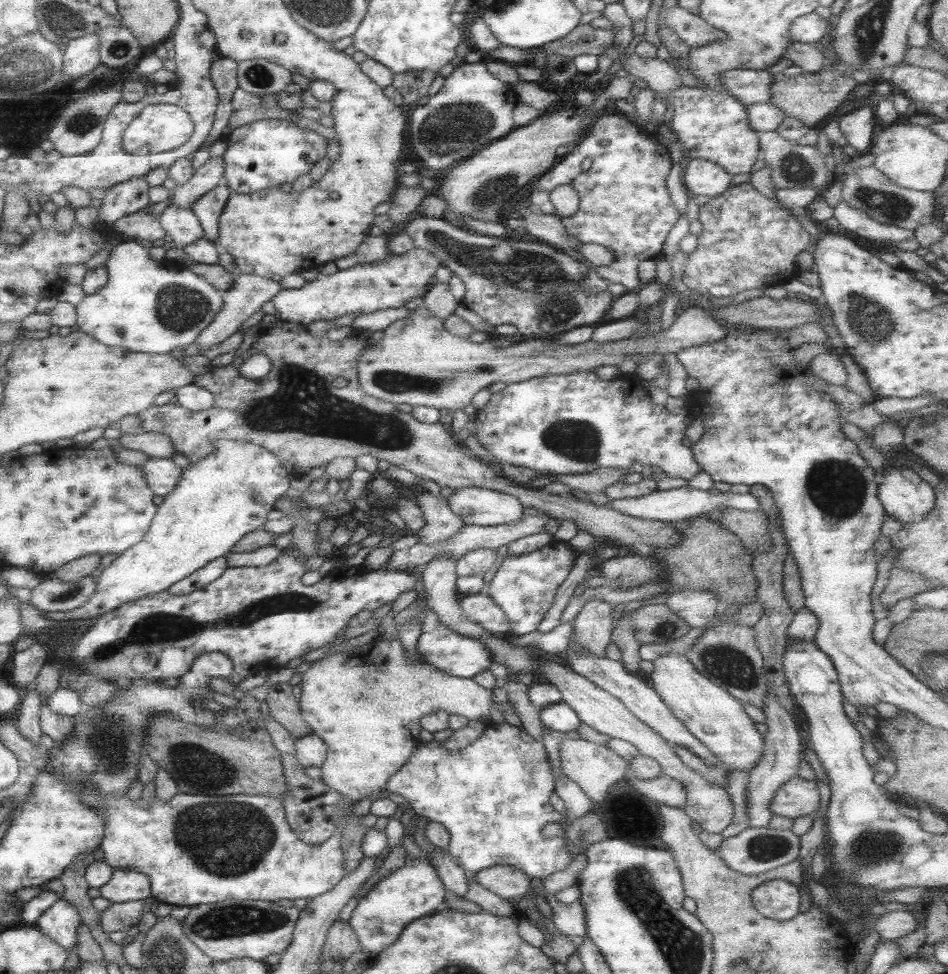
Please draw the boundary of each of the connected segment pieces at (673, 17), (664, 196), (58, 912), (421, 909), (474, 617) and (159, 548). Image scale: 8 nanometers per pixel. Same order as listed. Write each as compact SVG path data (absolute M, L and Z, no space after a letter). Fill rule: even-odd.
M677 4L659 8L658 26L673 30L690 48L698 48L725 37L722 31L710 26L700 15L684 10Z
M610 114L594 119L590 128L573 145L571 151L557 160L553 168L538 180L536 190L534 188L528 201L530 206L544 215L556 216L554 205L550 202L550 192L558 186L572 186L579 196L579 207L572 216L560 218L565 231L570 238L582 242L582 245L600 244L614 254L615 260L612 265L596 269L588 268L585 280L581 283L589 295L606 289L610 284L622 284L628 292L638 291L644 285L637 273L640 262L661 257L668 232L680 217L667 190L666 178L672 166L670 152L668 148L659 144L657 136L646 132L623 114ZM586 158L592 160L592 166L587 172L582 172L581 164Z
M60 898L40 916L34 926L69 953L77 948L81 923L82 917L76 907Z
M406 853L404 864L390 874L376 881L371 889L359 900L347 922L359 940L359 951L372 952L377 956L396 942L408 923L426 915L432 915L445 906L445 888L440 875L430 866L424 854L413 858Z
M485 592L461 596L460 609L468 621L478 623L494 636L506 637L510 633L506 614Z
M217 440L213 452L182 470L174 490L157 506L147 533L100 573L90 600L76 610L41 612L44 617L56 622L87 622L122 604L170 589L211 560L225 556L244 535L262 529L266 515L290 488L292 480L271 452L237 440Z

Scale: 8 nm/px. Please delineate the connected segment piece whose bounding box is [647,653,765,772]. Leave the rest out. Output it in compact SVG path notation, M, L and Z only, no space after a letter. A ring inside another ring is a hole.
M668 653L653 664L653 673L647 681L692 736L704 744L723 768L751 771L762 758L765 735L756 730L755 721L748 717L743 704L697 672L684 655Z

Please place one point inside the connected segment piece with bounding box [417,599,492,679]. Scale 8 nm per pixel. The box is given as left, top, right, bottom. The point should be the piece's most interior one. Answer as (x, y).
(449, 652)

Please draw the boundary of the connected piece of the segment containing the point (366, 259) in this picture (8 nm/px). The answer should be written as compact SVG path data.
M368 234L368 238L360 244L360 248L356 248L356 252L352 252L350 256L336 260L336 266L338 269L347 269L358 264L380 262L380 260L392 255L392 252L388 249L388 242L386 236L371 236Z

